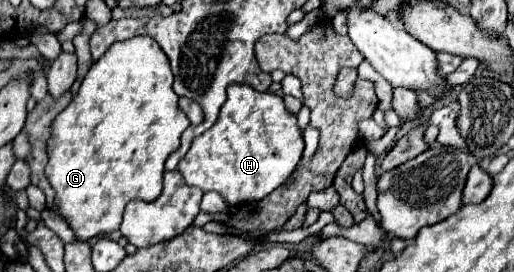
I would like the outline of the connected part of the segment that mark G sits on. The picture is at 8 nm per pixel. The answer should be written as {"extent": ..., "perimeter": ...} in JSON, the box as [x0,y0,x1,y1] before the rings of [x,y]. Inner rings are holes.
{"extent":[45,36,189,242],"perimeter":[[[135,36],[131,40],[125,40],[123,44],[113,44],[109,50],[107,50],[107,56],[103,56],[101,60],[97,60],[87,76],[83,78],[81,82],[81,88],[79,92],[73,96],[73,100],[69,102],[69,106],[55,118],[55,122],[51,124],[51,136],[47,140],[47,166],[45,166],[45,176],[51,184],[51,188],[55,190],[55,200],[53,200],[53,206],[57,208],[59,216],[69,224],[69,228],[73,230],[75,234],[75,240],[77,242],[87,242],[89,238],[97,236],[97,234],[103,234],[103,232],[113,232],[113,230],[119,230],[119,224],[121,224],[121,218],[123,218],[123,208],[127,206],[129,200],[145,200],[145,202],[153,202],[155,198],[161,196],[163,192],[163,164],[167,160],[167,156],[179,148],[179,138],[181,134],[185,132],[185,128],[189,126],[189,120],[187,116],[183,116],[183,112],[177,110],[177,100],[179,96],[175,96],[173,88],[173,74],[171,74],[171,68],[167,64],[167,56],[163,56],[159,44],[155,44],[155,40],[151,40],[151,36]]]}

